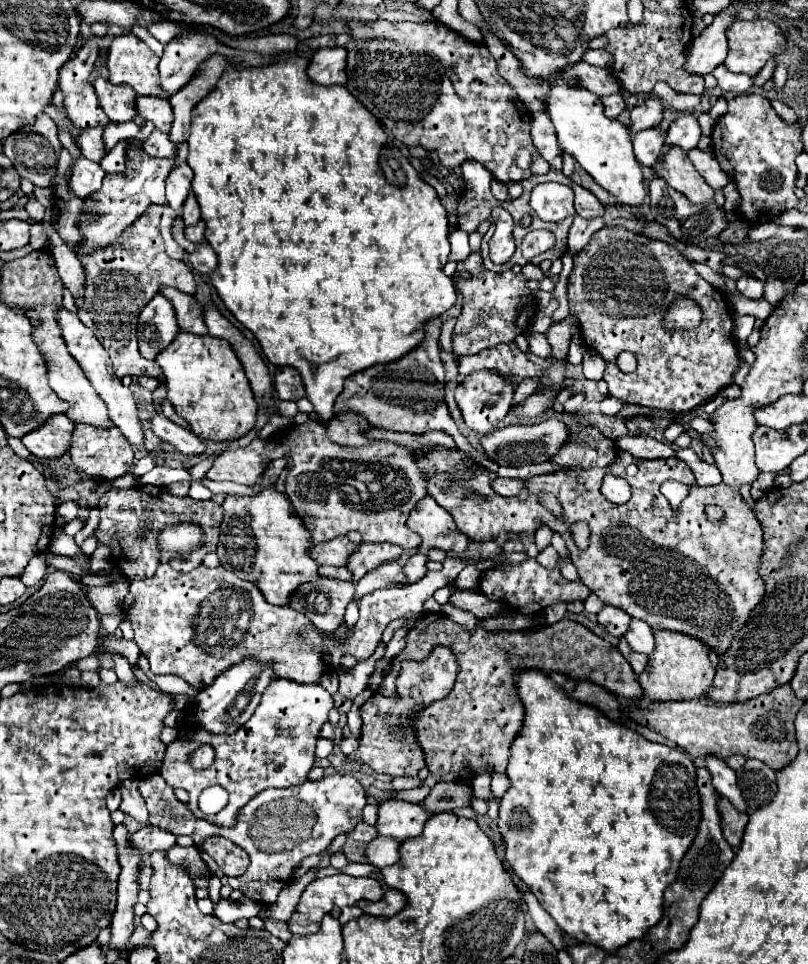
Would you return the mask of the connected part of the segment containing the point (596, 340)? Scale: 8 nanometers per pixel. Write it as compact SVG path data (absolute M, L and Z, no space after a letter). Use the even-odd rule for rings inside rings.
M603 227L591 237L589 245L575 255L575 265L567 281L567 297L587 347L595 349L605 359L607 367L603 379L609 385L609 395L623 399L625 403L685 413L699 407L703 401L709 401L733 381L739 357L733 341L733 317L729 303L721 291L697 275L691 263L673 245L635 235L623 227ZM675 297L691 297L701 307L703 321L697 329L677 331L663 327L665 309L673 305ZM623 351L631 351L639 361L633 373L621 373L617 367L617 357Z

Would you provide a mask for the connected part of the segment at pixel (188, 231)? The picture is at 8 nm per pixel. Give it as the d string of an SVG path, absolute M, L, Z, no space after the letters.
M199 221L197 225L185 227L185 237L187 237L191 243L203 243L203 241L205 241L203 233L205 233L205 223L203 223L203 221Z

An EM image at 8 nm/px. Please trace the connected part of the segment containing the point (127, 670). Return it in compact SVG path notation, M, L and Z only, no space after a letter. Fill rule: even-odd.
M111 655L111 657L115 661L115 673L117 673L119 681L125 683L125 685L135 685L137 677L135 677L135 673L131 669L131 663L125 657L121 657L121 655Z

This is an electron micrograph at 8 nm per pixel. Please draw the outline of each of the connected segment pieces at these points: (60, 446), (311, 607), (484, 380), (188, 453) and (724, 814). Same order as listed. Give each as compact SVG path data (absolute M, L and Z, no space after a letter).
M67 415L51 417L37 433L27 433L21 441L27 451L37 459L57 459L69 453L71 435L75 425L67 419Z
M319 577L317 581L305 583L293 593L289 607L301 609L323 633L333 633L341 627L345 607L353 599L355 585L339 579Z
M477 371L477 373L467 375L467 381L455 389L455 401L461 409L461 415L467 427L485 435L497 429L503 417L509 413L513 393L515 393L515 385L509 383L505 377L497 377L497 373Z
M157 413L153 417L151 425L153 425L155 435L159 435L163 441L175 445L175 449L179 453L183 453L185 457L201 457L205 453L205 443L199 437L195 437L189 429L171 423L163 413Z
M719 795L719 815L721 815L721 829L723 829L723 837L727 839L727 843L731 845L733 851L739 849L741 839L743 839L743 829L747 825L747 815L739 813L725 797Z

